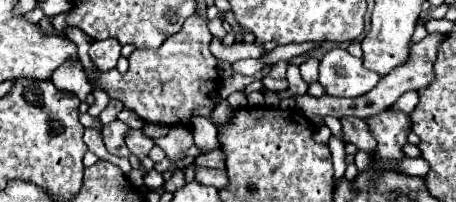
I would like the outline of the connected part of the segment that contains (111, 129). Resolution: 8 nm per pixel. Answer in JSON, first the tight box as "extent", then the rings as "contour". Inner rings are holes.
{"extent":[102,121,130,157],"contour":[[[112,121],[102,127],[102,137],[108,153],[114,153],[118,157],[130,157],[130,151],[124,141],[126,131],[128,131],[128,125],[124,125],[122,121]]]}

